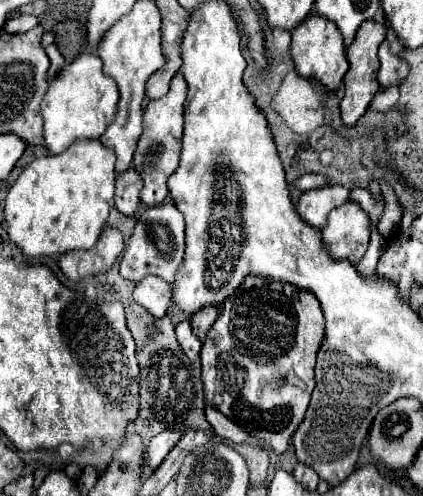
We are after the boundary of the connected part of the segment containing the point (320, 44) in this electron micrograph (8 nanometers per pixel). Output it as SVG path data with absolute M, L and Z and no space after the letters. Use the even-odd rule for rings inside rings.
M308 16L308 20L302 22L302 26L292 30L292 44L290 44L290 54L296 64L296 72L302 78L316 80L320 82L328 92L334 92L340 88L344 74L348 72L348 60L346 52L342 46L340 32L332 22L320 16Z

